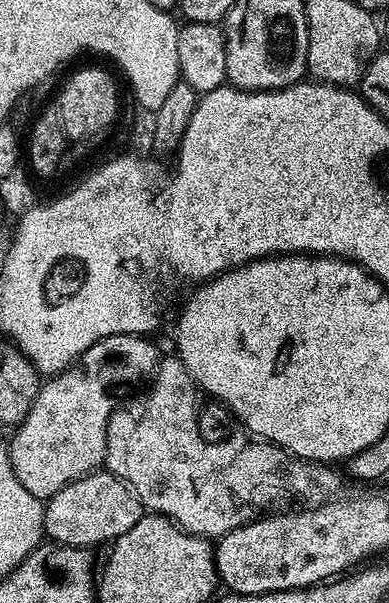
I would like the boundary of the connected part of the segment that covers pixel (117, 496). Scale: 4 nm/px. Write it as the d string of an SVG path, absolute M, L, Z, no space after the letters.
M92 472L65 484L61 492L46 499L43 512L44 535L61 546L96 548L102 542L110 544L129 532L129 528L133 528L133 524L143 518L145 508L132 491L117 492L115 481L119 477L115 472L109 476L97 476Z

